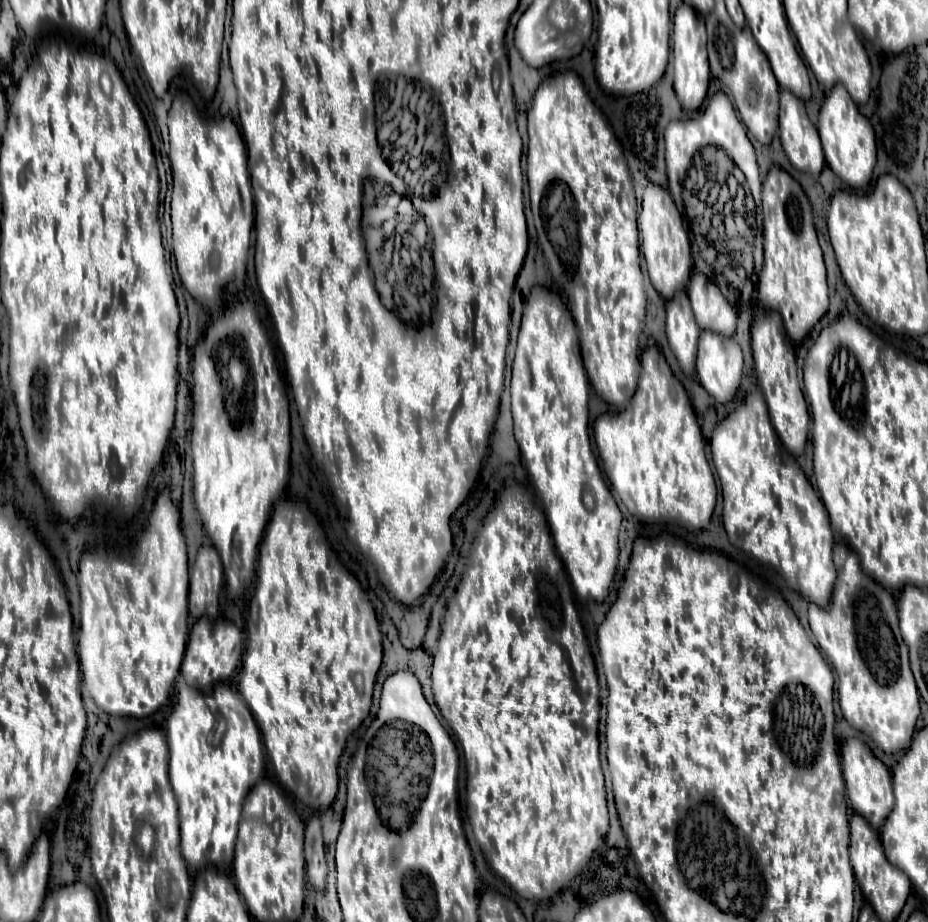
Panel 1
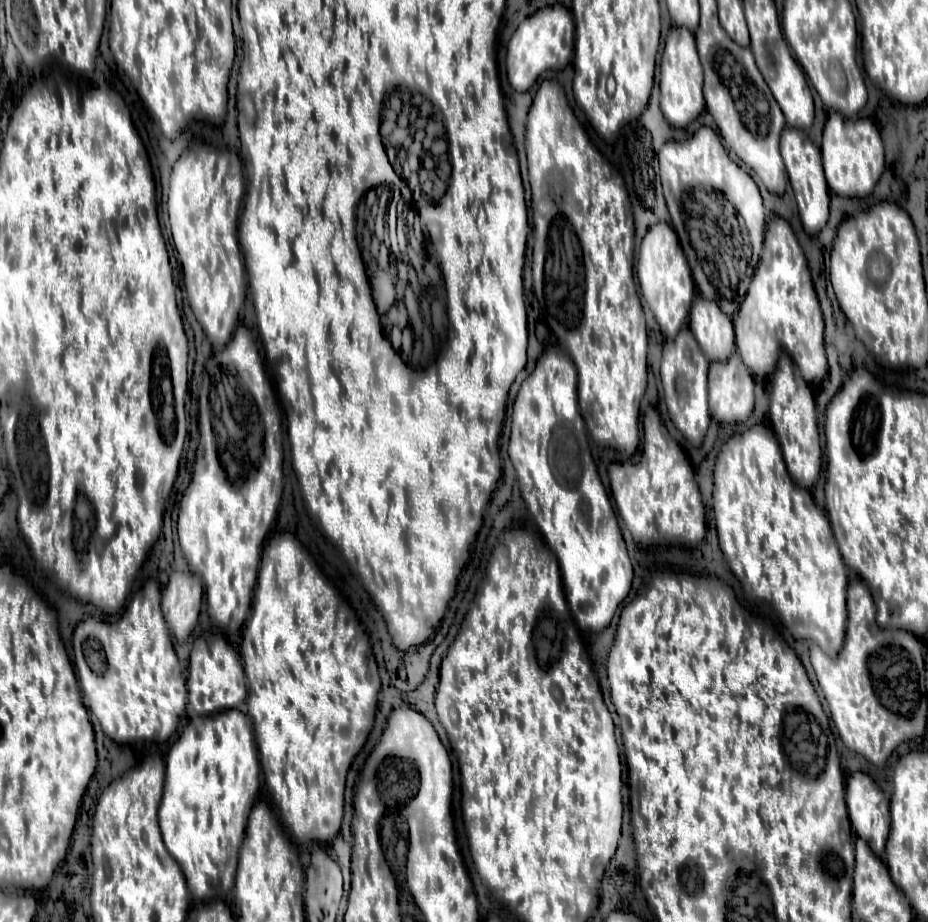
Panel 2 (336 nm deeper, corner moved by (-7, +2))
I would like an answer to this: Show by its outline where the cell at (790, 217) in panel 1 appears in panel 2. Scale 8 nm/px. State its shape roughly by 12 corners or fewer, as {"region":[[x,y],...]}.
{"region":[[782,216],[734,316],[756,378],[782,348],[806,382],[828,364],[804,250]]}

